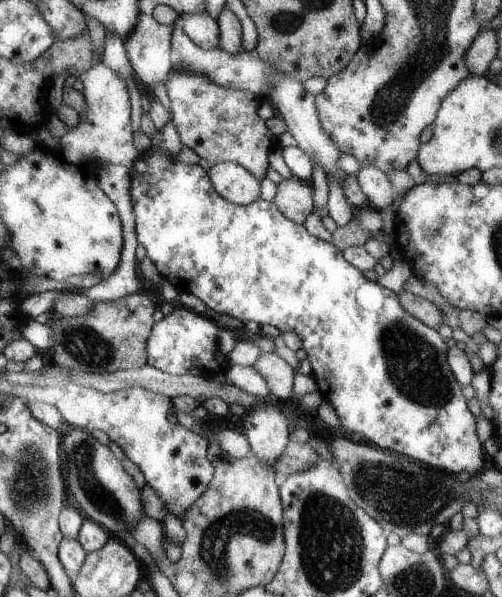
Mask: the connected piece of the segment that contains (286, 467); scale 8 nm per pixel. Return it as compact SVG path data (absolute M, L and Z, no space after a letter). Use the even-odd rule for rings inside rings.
M289 441L285 447L285 452L277 457L273 470L276 473L284 473L289 476L313 467L317 457L318 455L311 447L310 442L295 443L295 441Z

